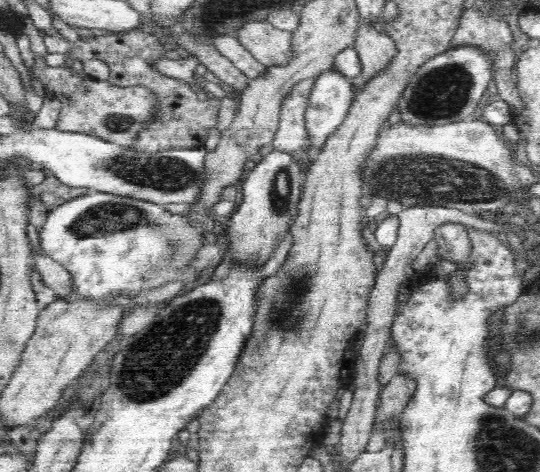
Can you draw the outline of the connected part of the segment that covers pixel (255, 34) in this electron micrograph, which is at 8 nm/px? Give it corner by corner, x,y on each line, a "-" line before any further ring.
250,21
238,29
238,42
264,67
282,67
292,59
293,33
276,29
268,21

